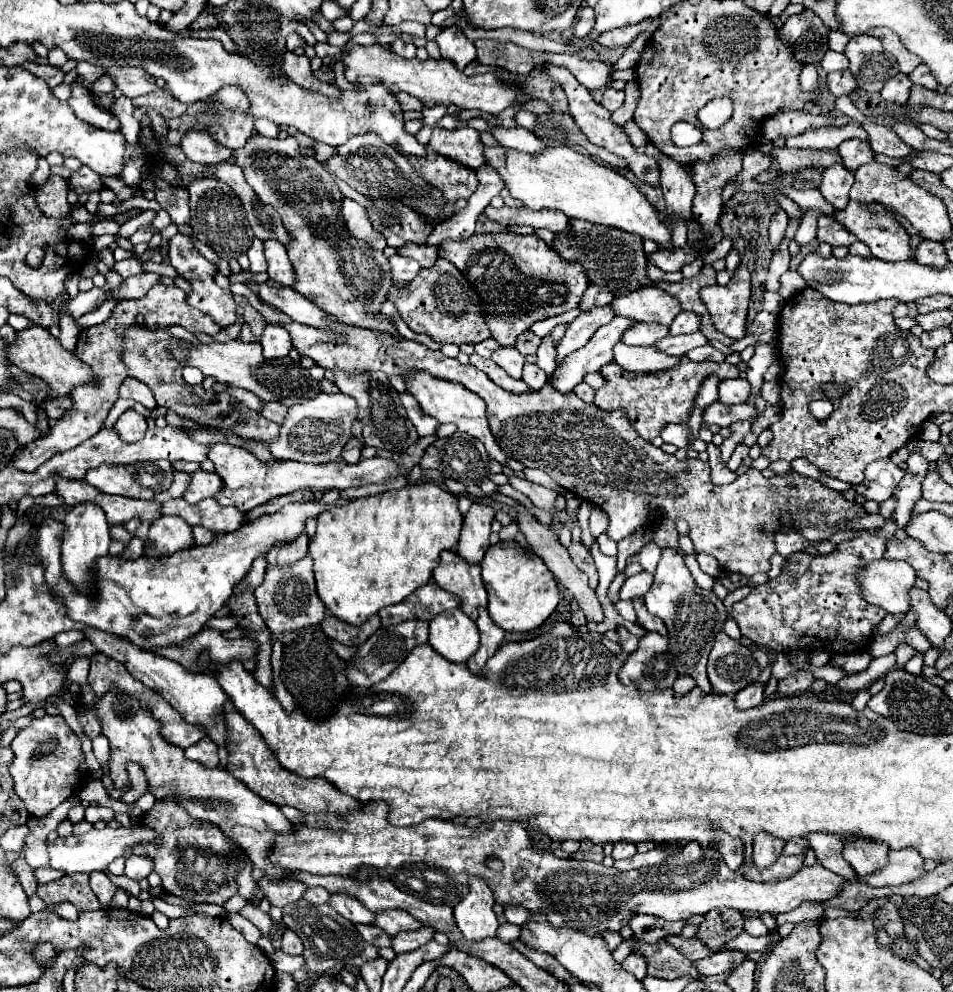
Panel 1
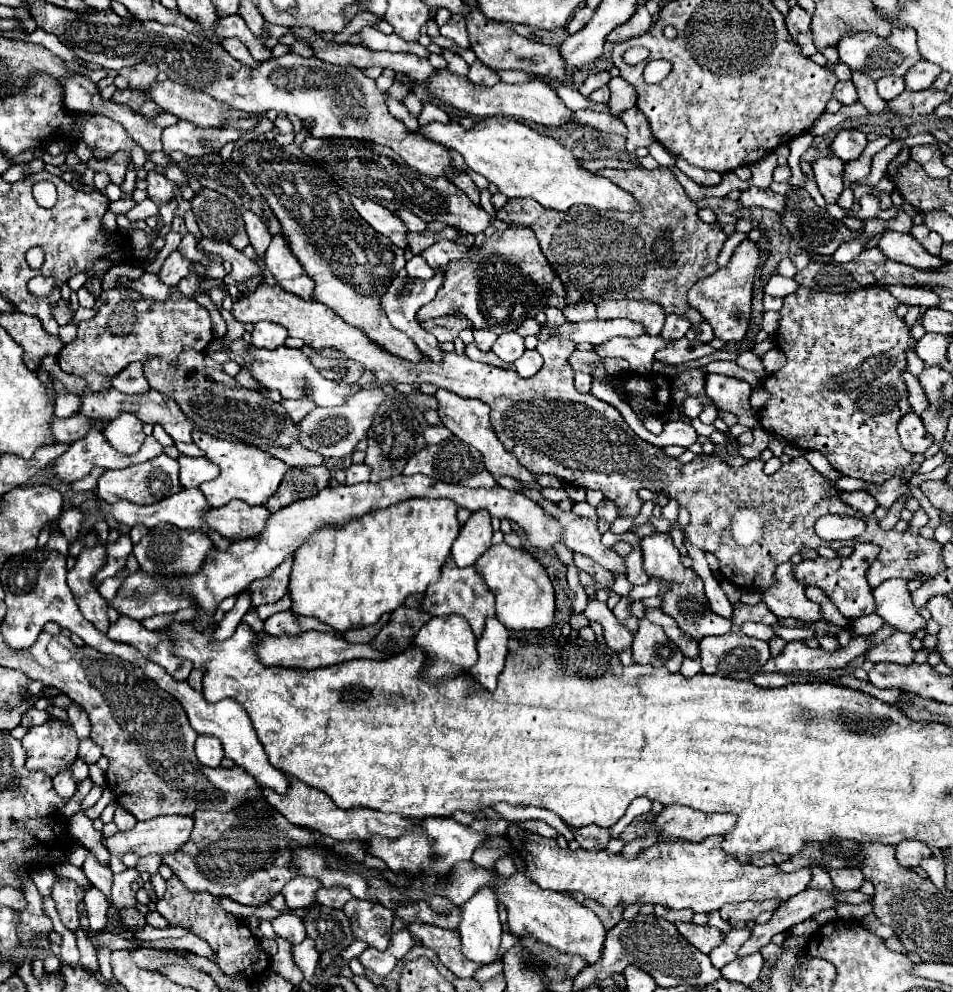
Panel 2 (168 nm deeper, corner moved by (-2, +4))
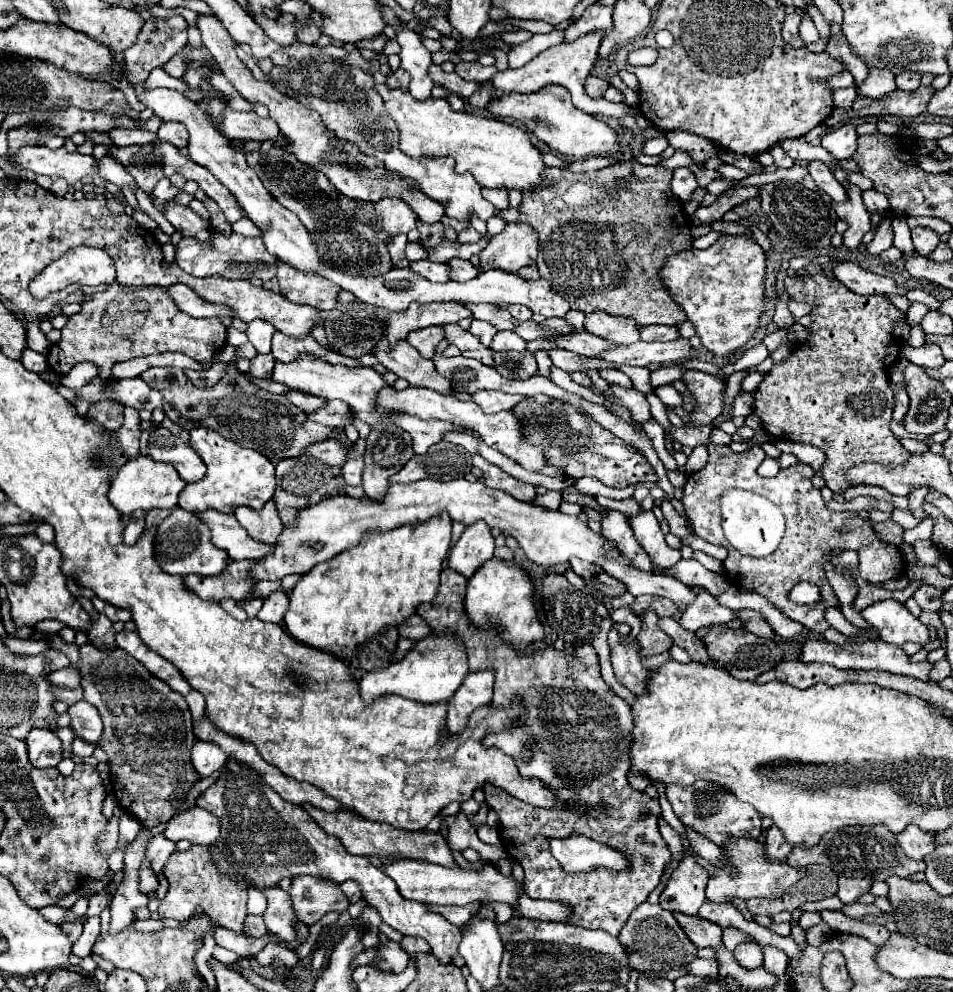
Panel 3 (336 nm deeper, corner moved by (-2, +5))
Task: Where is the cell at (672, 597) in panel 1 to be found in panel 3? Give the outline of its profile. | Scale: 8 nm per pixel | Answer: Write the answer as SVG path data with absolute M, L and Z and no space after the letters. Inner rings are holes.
M637 512L629 518L629 524L635 532L637 542L645 548L645 552L651 556L651 560L663 568L671 568L681 560L681 552L675 548L669 548L665 542L665 536L659 528L657 518L653 512Z

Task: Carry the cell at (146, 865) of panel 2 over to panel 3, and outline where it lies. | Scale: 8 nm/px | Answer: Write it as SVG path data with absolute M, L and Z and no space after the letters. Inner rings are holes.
M157 834L151 838L147 846L147 860L151 862L151 868L159 874L173 852L175 852L175 842L169 842L163 834Z

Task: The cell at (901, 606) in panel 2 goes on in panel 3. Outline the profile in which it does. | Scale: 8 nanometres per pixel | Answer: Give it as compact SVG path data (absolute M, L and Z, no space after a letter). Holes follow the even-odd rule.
M897 600L875 602L867 606L861 616L877 628L879 638L887 644L903 646L905 642L915 642L923 646L929 640L927 626L923 626L919 618L911 616L905 604Z

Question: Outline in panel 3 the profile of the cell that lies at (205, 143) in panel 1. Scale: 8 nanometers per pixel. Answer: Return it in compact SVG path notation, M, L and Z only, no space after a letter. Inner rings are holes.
M161 122L159 130L157 130L157 138L173 144L175 148L185 148L189 134L187 134L185 126L181 126L179 122Z

